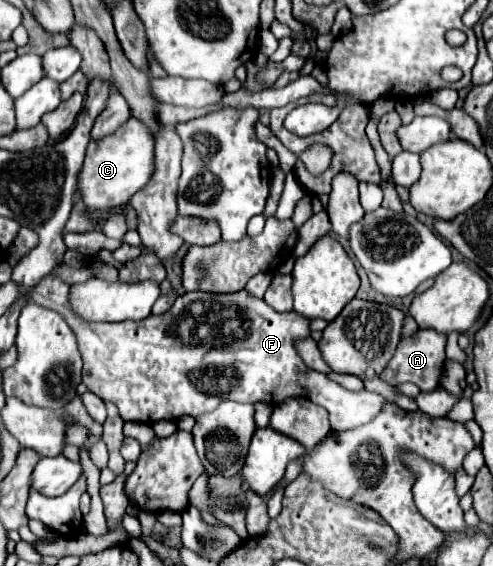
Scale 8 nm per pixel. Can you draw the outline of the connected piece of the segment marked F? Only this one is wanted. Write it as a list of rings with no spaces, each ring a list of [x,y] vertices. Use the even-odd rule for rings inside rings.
[[[45,276],[33,290],[33,302],[39,306],[47,306],[69,322],[75,332],[75,340],[79,346],[79,354],[83,358],[83,384],[103,398],[105,402],[113,402],[119,410],[119,416],[125,422],[143,422],[155,424],[159,420],[177,420],[185,414],[197,418],[203,412],[215,410],[221,400],[229,398],[235,402],[255,404],[259,400],[267,404],[281,402],[293,396],[307,396],[311,402],[323,406],[329,412],[329,420],[333,422],[333,430],[349,430],[357,424],[367,424],[375,414],[381,412],[385,398],[375,392],[349,392],[337,382],[329,380],[325,374],[309,370],[299,358],[293,342],[309,336],[309,320],[295,312],[275,312],[269,304],[259,298],[249,296],[245,290],[235,294],[207,294],[207,292],[187,292],[181,294],[169,312],[161,316],[149,316],[145,320],[133,322],[117,322],[117,324],[87,324],[75,316],[75,312],[67,306],[69,284],[61,282],[55,276]],[[199,342],[207,342],[215,350],[199,350]]]

